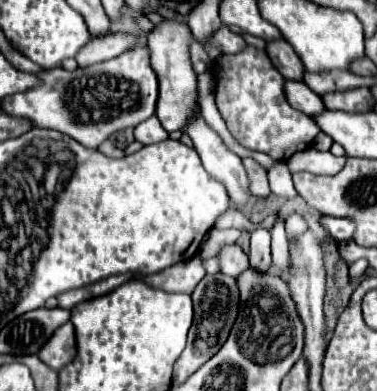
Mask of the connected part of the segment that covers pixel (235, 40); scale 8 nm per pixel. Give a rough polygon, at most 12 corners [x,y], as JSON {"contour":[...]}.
{"contour":[[220,26],[208,42],[222,54],[238,54],[246,48],[242,36]]}

